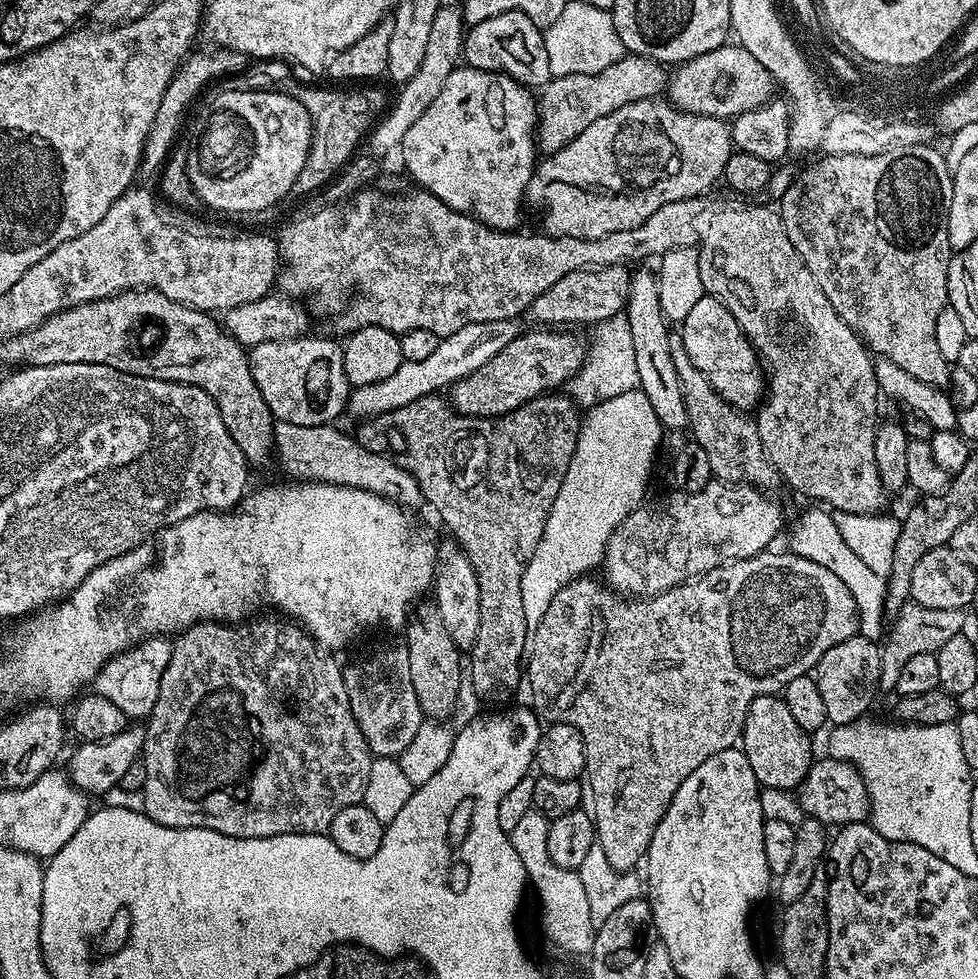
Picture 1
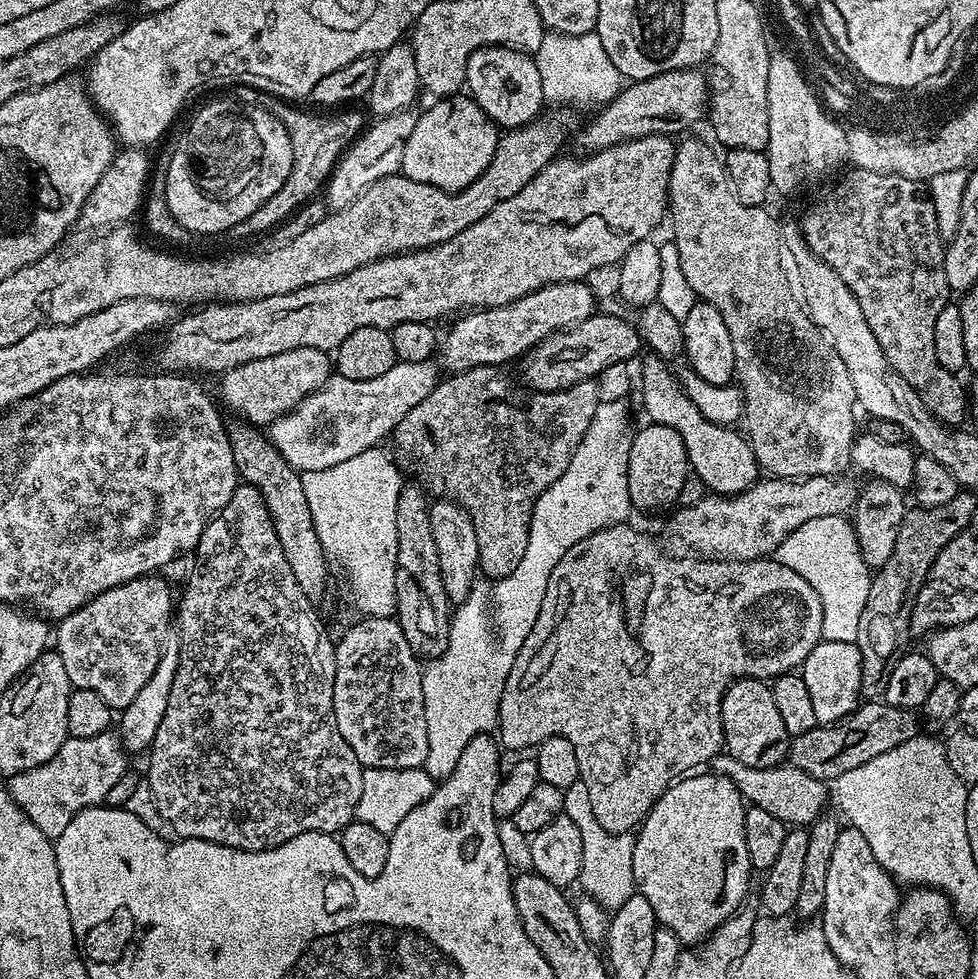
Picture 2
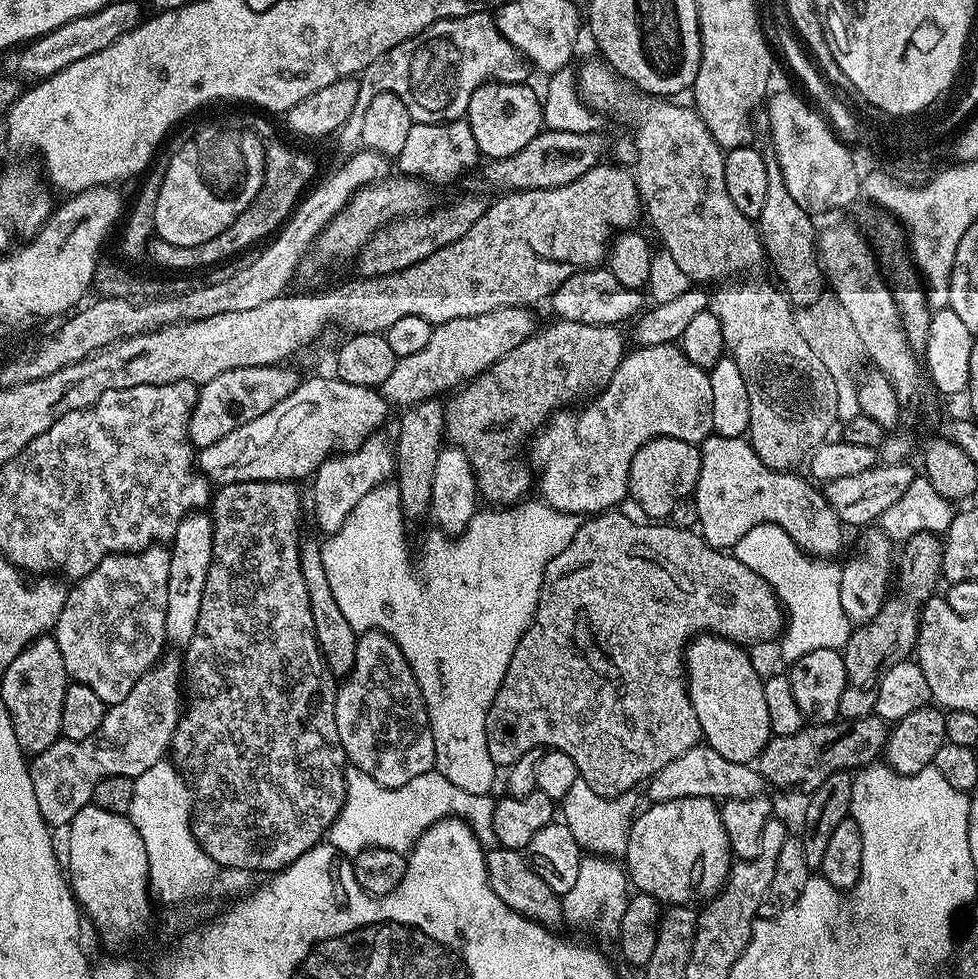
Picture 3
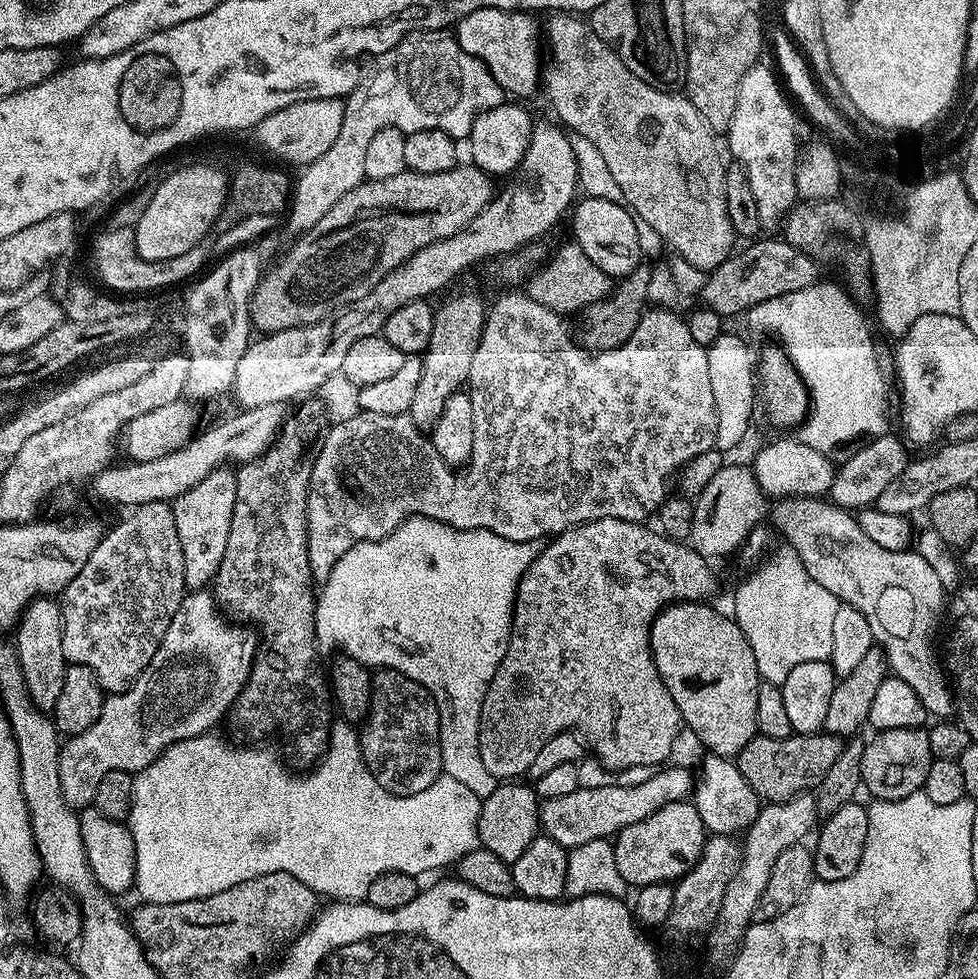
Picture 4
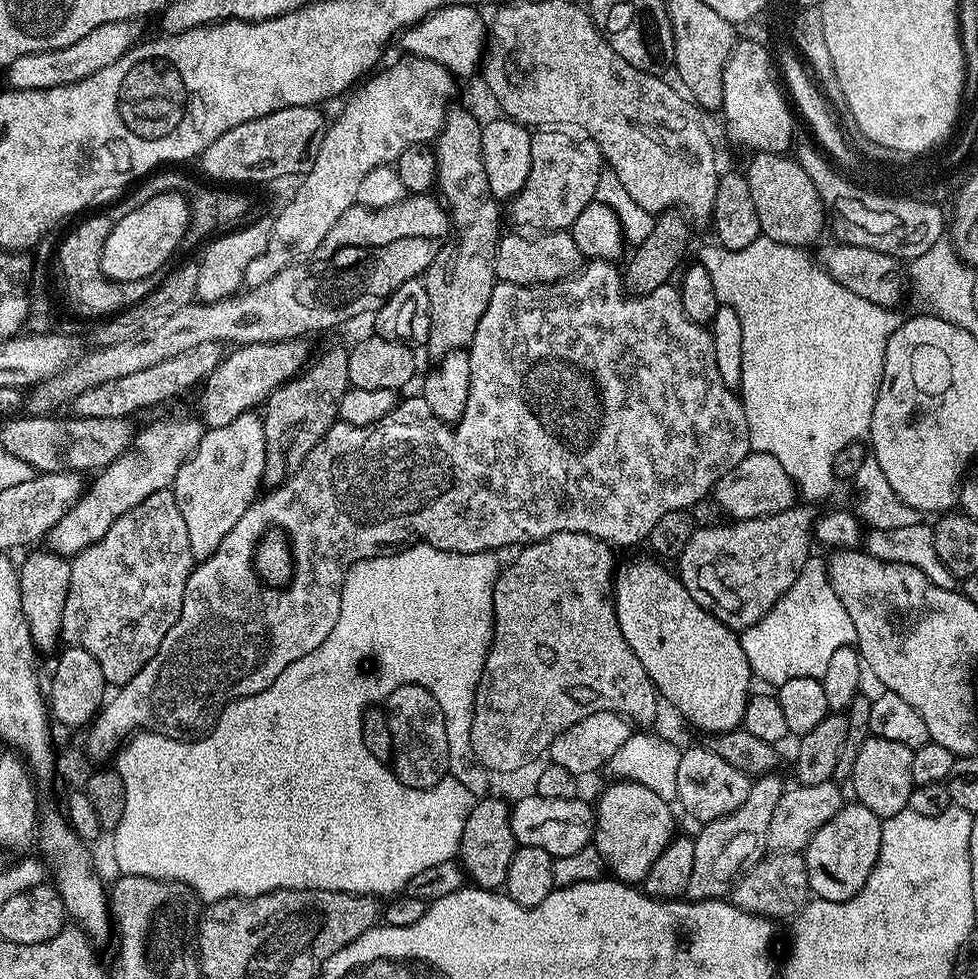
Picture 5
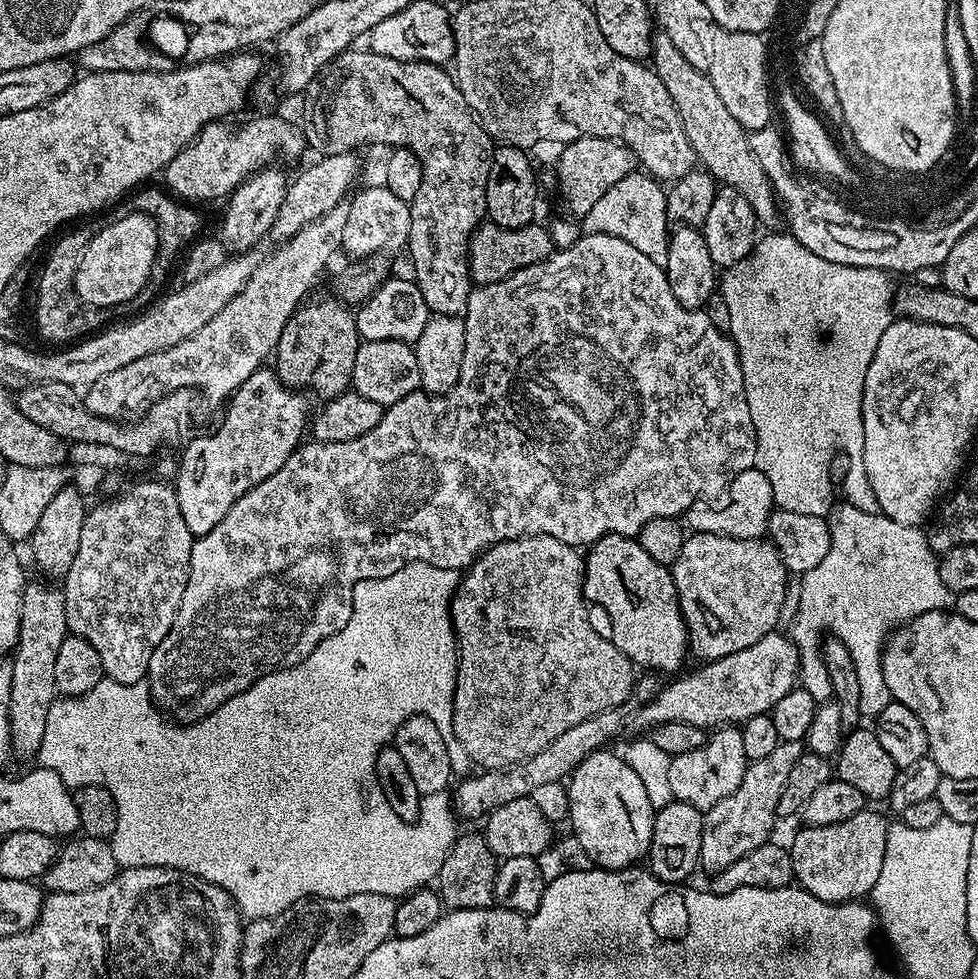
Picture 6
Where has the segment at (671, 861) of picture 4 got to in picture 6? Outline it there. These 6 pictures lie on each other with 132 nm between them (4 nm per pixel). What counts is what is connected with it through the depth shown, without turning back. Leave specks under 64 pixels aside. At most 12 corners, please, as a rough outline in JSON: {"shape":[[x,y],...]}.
{"shape":[[623,755],[567,781],[571,835],[598,868],[647,857],[653,808]]}

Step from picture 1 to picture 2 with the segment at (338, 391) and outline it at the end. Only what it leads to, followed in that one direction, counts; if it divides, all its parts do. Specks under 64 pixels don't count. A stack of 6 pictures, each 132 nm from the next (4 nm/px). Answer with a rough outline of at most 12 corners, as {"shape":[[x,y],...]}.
{"shape":[[295,348],[229,368],[220,392],[268,426],[327,382],[329,353]]}

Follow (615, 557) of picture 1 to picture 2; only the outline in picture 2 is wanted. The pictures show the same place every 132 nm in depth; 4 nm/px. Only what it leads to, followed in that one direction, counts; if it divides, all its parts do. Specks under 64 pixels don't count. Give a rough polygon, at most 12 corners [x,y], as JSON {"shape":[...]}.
{"shape":[[847,475],[760,478],[680,508],[693,553],[759,560],[856,507]]}

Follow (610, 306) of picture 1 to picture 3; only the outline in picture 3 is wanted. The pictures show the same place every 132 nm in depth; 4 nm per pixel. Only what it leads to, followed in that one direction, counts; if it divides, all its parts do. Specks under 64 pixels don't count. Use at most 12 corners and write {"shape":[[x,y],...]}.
{"shape":[[527,307],[437,324],[382,386],[411,408],[459,389],[526,342]]}

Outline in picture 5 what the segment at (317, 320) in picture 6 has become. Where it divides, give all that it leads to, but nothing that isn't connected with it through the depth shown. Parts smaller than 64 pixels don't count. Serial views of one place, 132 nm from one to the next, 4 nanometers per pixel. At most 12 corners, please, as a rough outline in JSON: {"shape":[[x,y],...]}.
{"shape":[[348,348],[262,405],[263,481],[285,483],[337,423]]}

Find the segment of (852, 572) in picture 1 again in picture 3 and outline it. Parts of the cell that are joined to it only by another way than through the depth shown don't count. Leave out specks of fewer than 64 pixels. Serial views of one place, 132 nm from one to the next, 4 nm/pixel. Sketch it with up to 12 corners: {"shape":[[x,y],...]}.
{"shape":[[777,524],[738,538],[734,555],[786,613],[788,662],[843,649],[854,628],[834,570]]}

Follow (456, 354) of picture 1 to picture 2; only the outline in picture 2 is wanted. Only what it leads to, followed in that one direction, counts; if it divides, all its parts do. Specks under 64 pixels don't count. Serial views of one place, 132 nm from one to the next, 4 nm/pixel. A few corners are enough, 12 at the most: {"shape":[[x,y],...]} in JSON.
{"shape":[[397,362],[339,374],[266,435],[297,472],[377,447],[438,382]]}

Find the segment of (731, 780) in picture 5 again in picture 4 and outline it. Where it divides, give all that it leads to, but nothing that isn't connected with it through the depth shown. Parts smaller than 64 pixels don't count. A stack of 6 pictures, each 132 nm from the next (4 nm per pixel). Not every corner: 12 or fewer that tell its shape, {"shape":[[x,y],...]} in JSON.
{"shape":[[705,755],[694,780],[698,818],[739,837],[762,801],[729,757]]}

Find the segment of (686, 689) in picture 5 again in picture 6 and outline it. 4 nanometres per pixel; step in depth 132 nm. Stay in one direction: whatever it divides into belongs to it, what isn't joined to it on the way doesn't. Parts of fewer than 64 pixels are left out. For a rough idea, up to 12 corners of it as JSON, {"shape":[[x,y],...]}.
{"shape":[[639,539],[594,541],[584,599],[633,665],[675,673],[689,647],[669,565]]}

